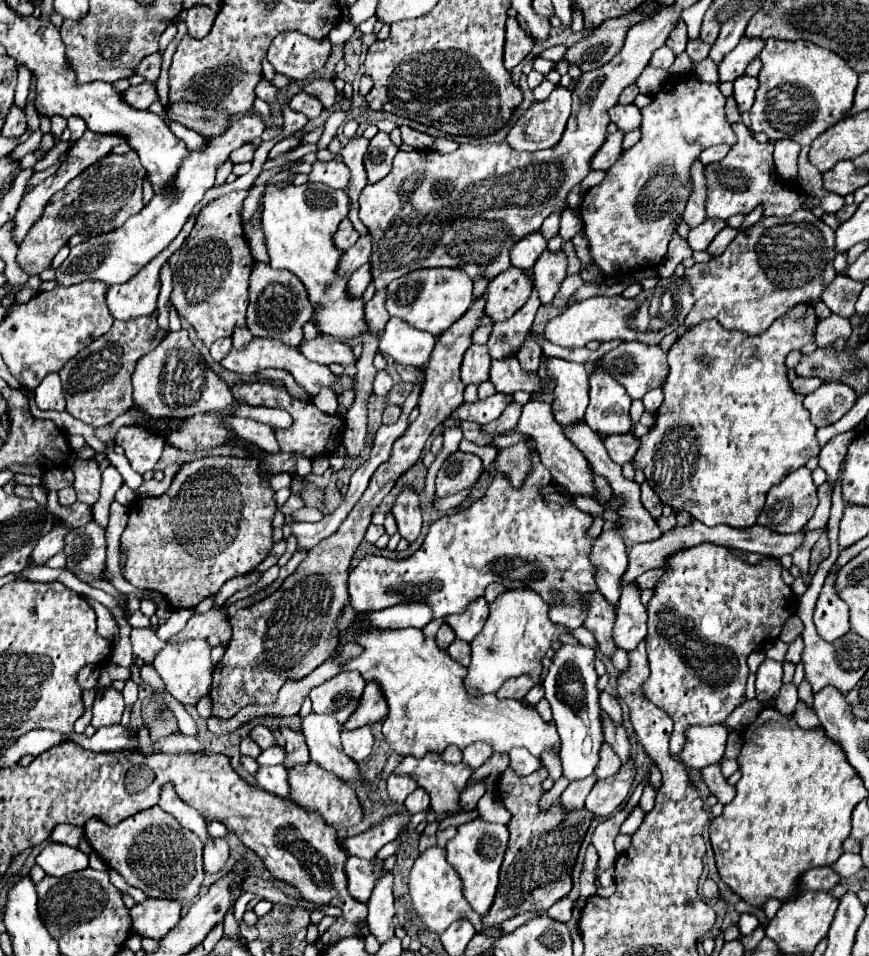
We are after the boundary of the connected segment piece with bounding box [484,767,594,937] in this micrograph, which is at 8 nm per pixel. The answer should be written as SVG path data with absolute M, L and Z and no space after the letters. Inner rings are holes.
M510 767L502 771L496 779L496 789L500 791L500 799L504 807L512 813L508 823L510 841L504 855L504 863L500 867L500 885L494 899L492 909L484 917L486 935L500 937L496 925L524 911L546 911L558 899L564 899L572 889L572 869L576 865L576 857L584 835L594 819L594 815L584 811L566 811L556 799L548 811L540 809L540 797L546 793L542 789L542 781L548 777L546 767L536 769L534 773L520 777Z

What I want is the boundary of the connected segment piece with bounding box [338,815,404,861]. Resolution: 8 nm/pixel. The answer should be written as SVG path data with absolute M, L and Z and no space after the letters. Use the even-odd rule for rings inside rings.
M392 815L388 819L384 819L380 825L360 833L360 835L354 835L354 837L348 837L348 835L338 835L340 843L342 843L342 849L346 851L346 855L350 857L360 857L360 859L368 859L372 861L374 855L390 841L394 841L398 837L398 831L400 831L400 823L402 823L404 817L398 817L398 815Z

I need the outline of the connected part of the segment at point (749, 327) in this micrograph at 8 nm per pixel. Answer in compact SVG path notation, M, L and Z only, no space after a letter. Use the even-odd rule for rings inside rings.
M798 209L788 217L764 217L756 225L738 233L736 239L720 257L712 257L708 263L696 263L686 269L686 279L694 289L696 305L686 317L686 325L694 327L706 319L720 321L726 329L738 329L746 335L758 335L766 331L780 315L790 311L798 303L818 303L820 293L836 277L832 267L834 253L834 231L810 209Z

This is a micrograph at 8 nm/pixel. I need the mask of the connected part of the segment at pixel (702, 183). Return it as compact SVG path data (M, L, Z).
M700 161L692 165L692 185L694 189L692 189L692 195L688 199L682 219L690 227L696 227L706 219L706 177L704 177L704 165Z

